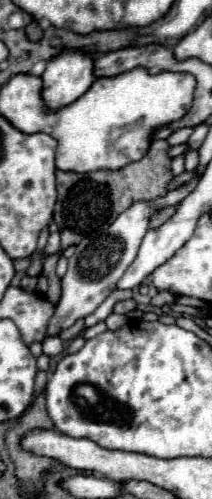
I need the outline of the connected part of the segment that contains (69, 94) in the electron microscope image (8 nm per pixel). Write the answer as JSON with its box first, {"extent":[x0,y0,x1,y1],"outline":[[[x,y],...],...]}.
{"extent":[42,49,94,109],"outline":[[[64,49],[48,61],[42,81],[42,97],[48,109],[70,105],[94,83],[94,59],[82,49]]]}

